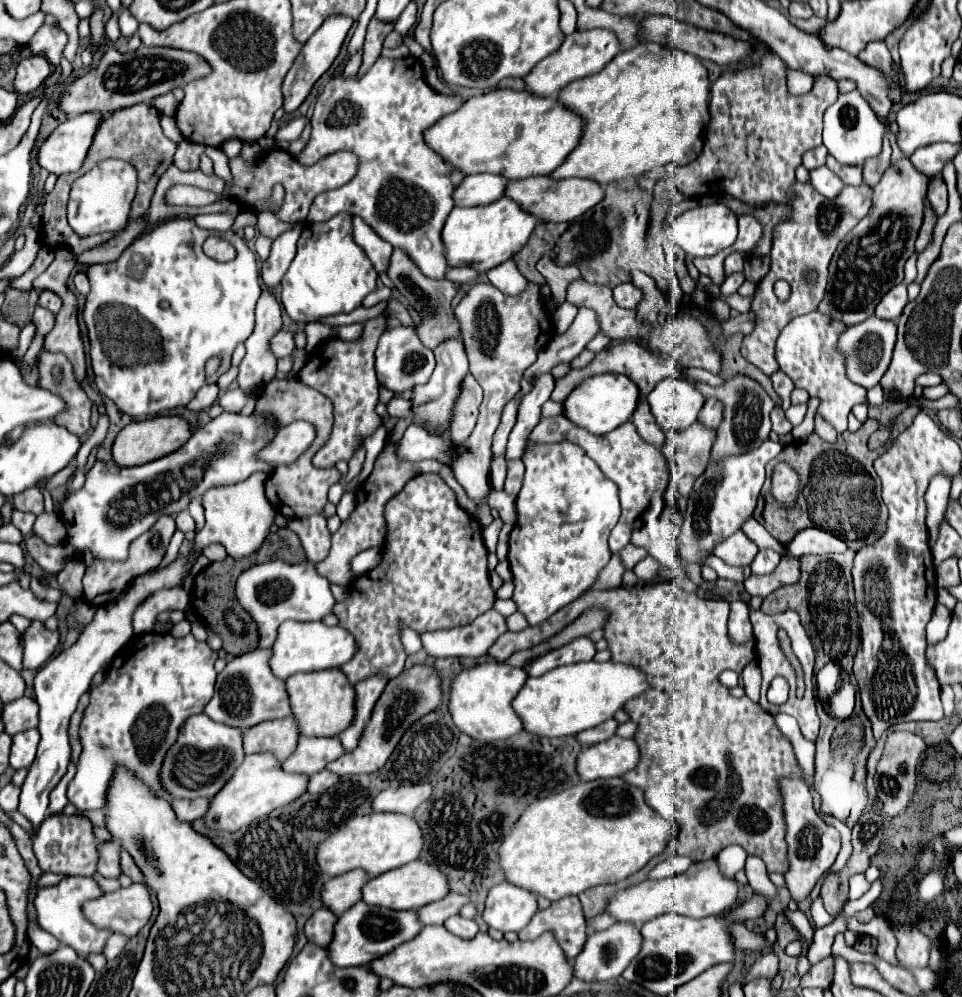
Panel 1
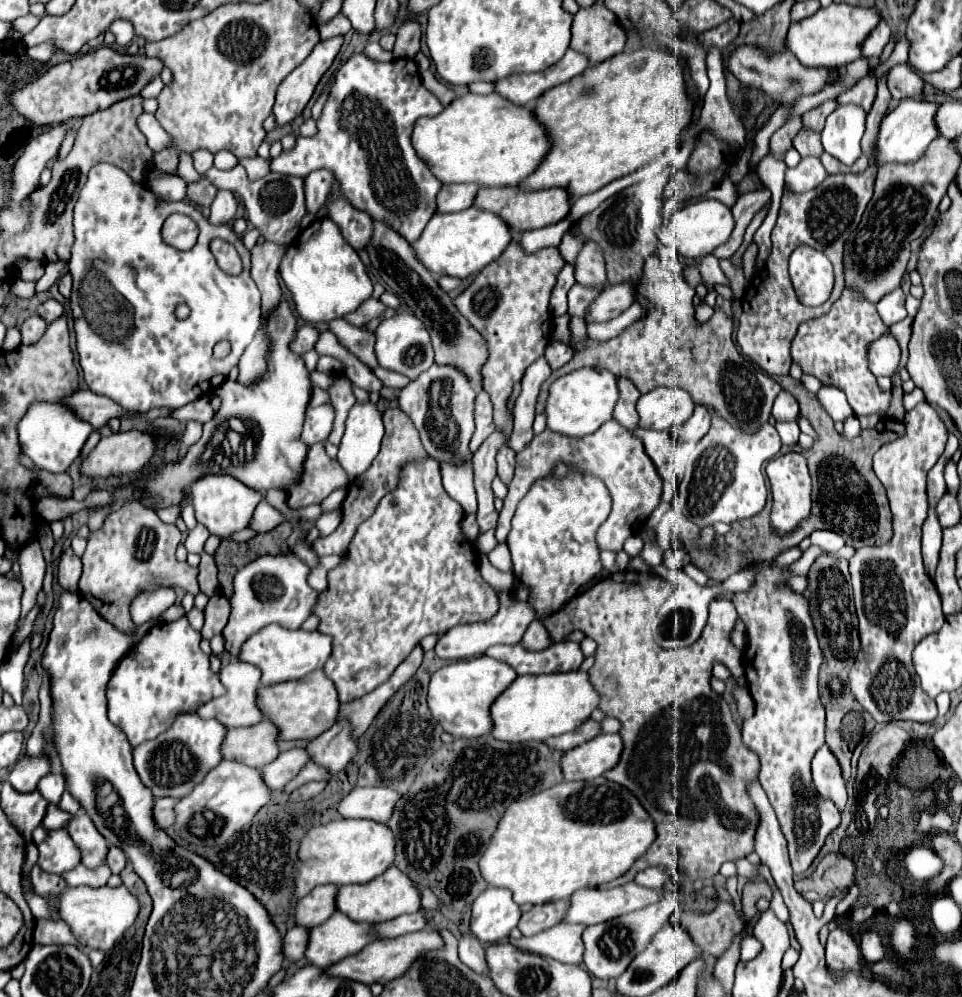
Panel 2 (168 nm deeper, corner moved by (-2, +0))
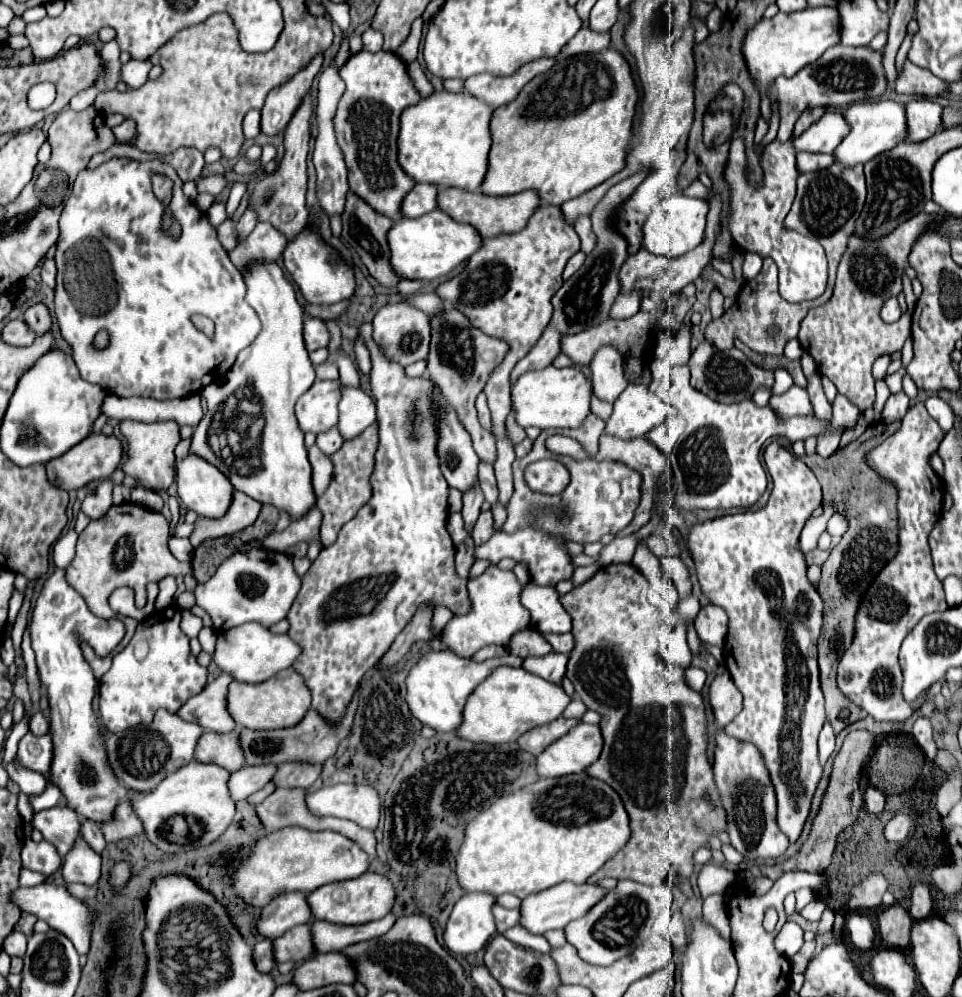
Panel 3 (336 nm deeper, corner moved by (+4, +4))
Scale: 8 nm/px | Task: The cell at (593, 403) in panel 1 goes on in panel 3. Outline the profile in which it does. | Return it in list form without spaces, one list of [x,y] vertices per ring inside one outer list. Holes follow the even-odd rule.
[[[555,368],[525,372],[511,384],[511,410],[521,428],[577,428],[583,424],[589,410],[591,384],[577,368]]]

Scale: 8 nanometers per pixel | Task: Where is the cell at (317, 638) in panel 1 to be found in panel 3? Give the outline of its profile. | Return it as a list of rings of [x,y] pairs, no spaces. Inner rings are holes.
[[[251,622],[251,624],[241,624],[237,628],[231,628],[229,632],[217,634],[213,662],[219,666],[221,672],[233,676],[233,680],[259,684],[275,676],[279,670],[289,668],[299,654],[301,654],[299,644],[295,644],[287,634],[273,634],[261,624]]]

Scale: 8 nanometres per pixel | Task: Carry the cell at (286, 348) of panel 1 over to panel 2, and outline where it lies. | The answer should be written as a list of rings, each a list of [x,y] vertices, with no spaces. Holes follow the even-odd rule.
[[[305,324],[305,326],[297,328],[295,338],[289,344],[291,352],[303,354],[307,350],[313,350],[313,344],[317,342],[317,336],[319,336],[319,330],[315,330],[315,326],[311,326],[311,324]]]

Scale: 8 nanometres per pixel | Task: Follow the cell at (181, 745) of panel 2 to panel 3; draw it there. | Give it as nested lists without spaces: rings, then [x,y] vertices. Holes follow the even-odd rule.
[[[157,710],[149,724],[137,724],[125,732],[109,734],[105,740],[107,760],[113,768],[113,774],[125,788],[151,792],[163,780],[163,776],[193,760],[193,752],[201,734],[203,728],[199,724],[185,722],[177,718],[177,714],[169,714],[167,710]]]

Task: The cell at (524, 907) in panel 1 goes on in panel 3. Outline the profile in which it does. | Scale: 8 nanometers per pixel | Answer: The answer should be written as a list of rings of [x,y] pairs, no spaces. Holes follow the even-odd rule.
[[[463,894],[459,898],[459,902],[453,906],[449,920],[445,924],[445,930],[443,930],[443,940],[451,954],[469,956],[469,954],[479,952],[481,948],[485,948],[489,938],[497,932],[495,918],[491,914],[493,904],[495,904],[495,898],[491,894]]]

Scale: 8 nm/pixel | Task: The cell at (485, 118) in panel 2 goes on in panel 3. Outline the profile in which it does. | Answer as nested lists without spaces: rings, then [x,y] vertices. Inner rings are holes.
[[[433,92],[419,104],[405,108],[397,140],[397,160],[409,178],[441,188],[477,192],[489,162],[491,108],[465,92]]]

